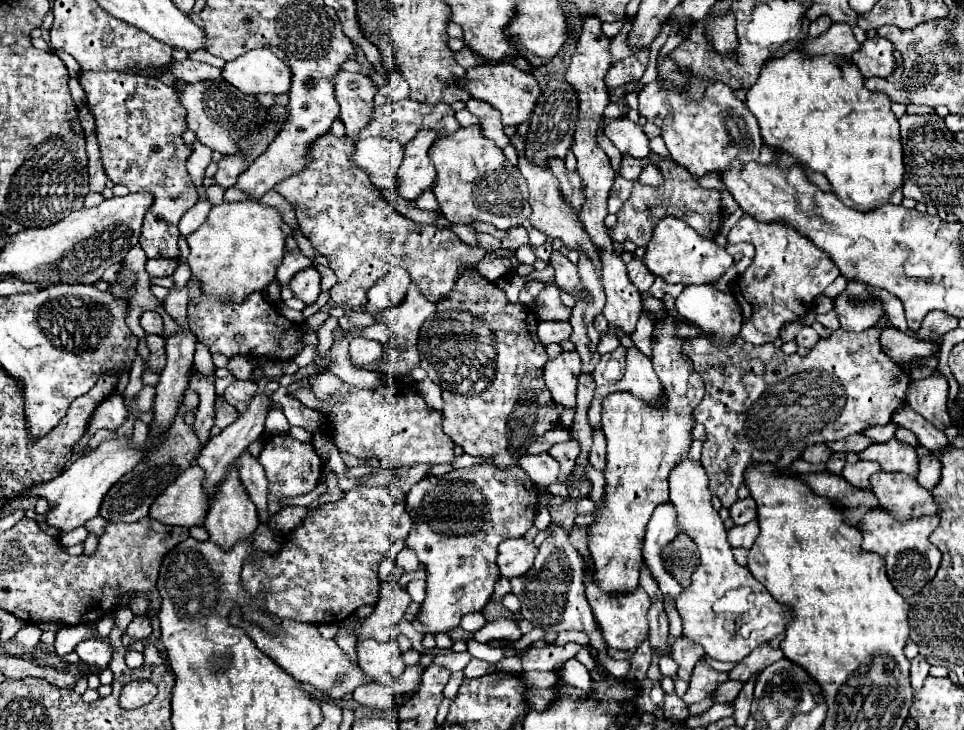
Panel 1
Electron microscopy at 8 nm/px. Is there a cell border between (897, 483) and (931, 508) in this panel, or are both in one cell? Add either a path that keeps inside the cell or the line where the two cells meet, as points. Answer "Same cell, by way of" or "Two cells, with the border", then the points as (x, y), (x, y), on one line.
Same cell, by way of (917, 497)

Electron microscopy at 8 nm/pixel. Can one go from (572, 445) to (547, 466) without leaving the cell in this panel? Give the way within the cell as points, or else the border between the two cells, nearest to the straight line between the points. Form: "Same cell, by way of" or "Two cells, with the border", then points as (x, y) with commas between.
Two cells, with the border (548, 452), (548, 454), (550, 454), (552, 458), (555, 458), (559, 464), (559, 476), (557, 477), (557, 480)

